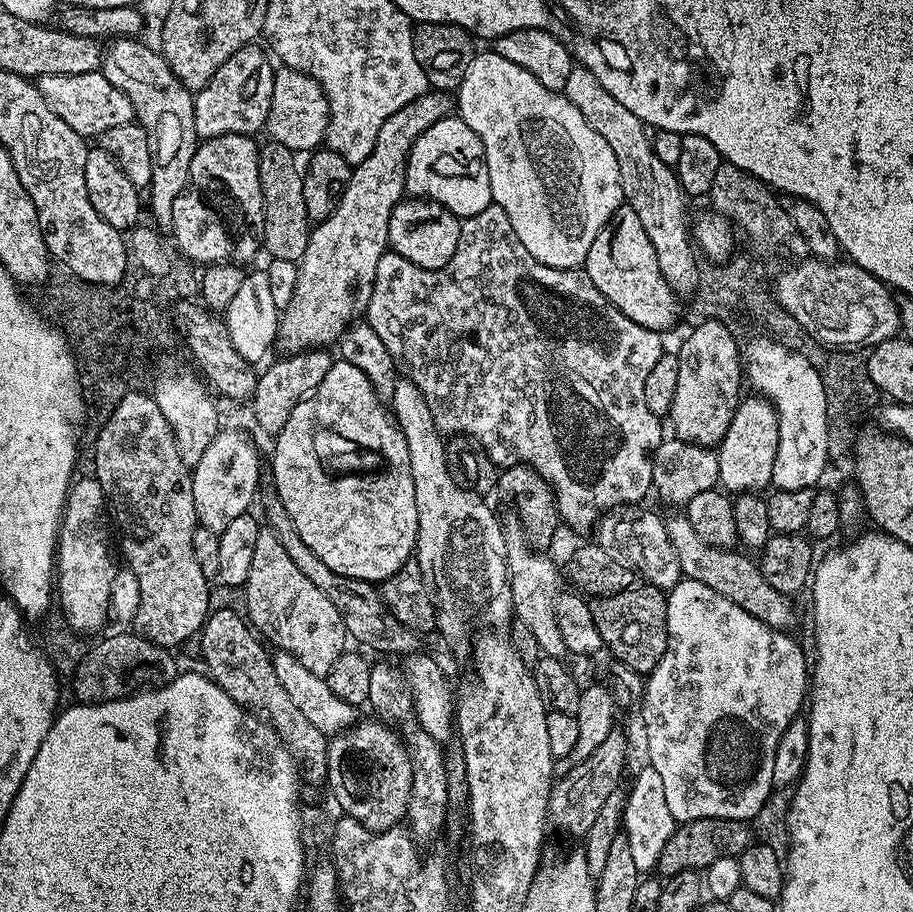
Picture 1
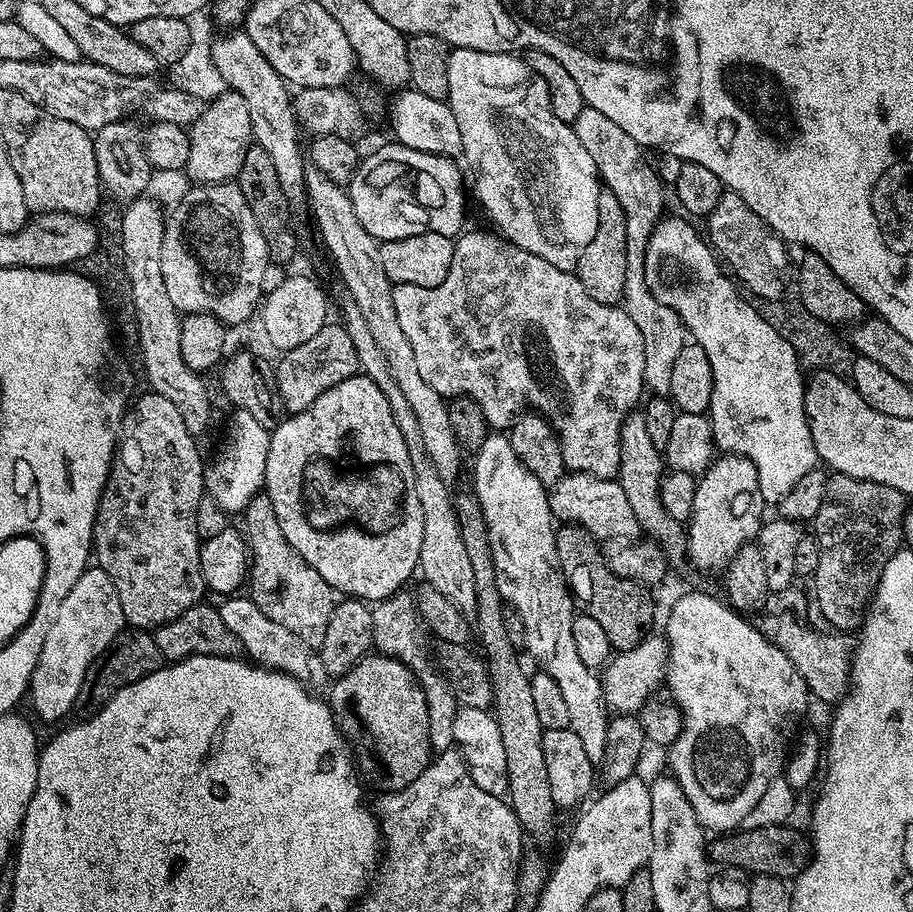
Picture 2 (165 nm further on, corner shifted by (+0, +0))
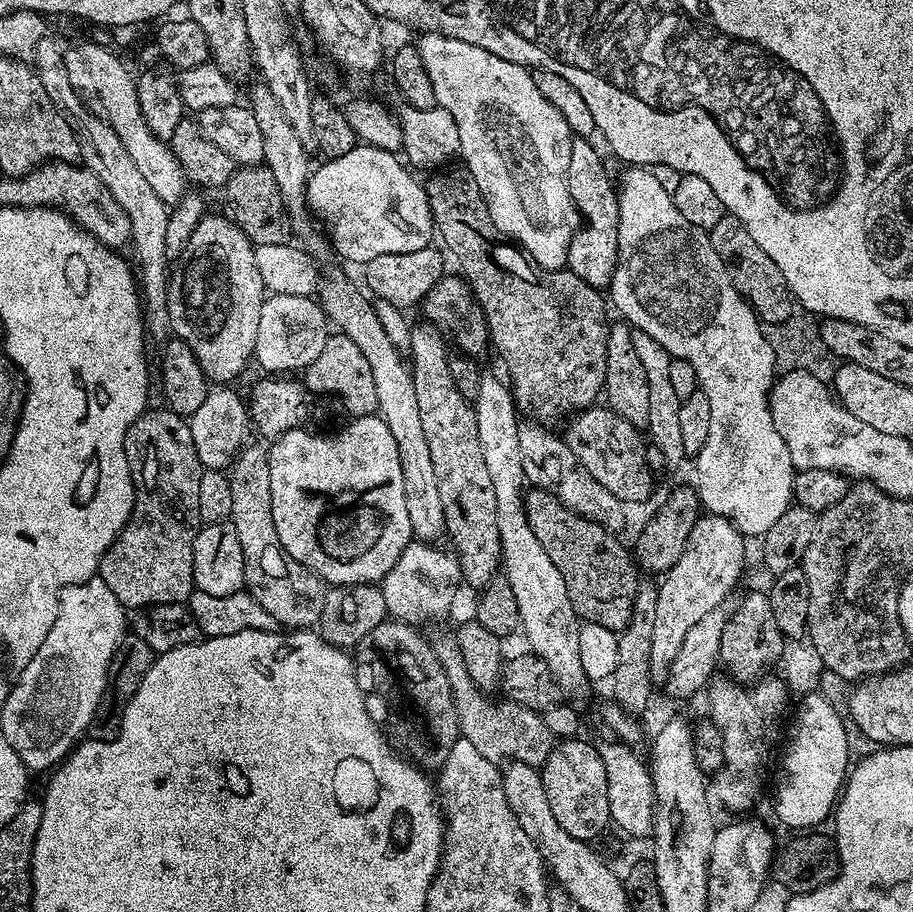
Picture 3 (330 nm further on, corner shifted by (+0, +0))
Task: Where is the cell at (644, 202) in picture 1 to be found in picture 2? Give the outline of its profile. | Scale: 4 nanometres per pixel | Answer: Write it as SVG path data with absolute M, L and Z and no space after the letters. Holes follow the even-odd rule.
M585 106L572 129L578 134L578 142L590 150L590 158L594 158L596 170L600 173L603 187L618 198L622 205L622 214L626 214L626 286L622 307L634 318L634 326L642 330L642 350L646 350L646 370L644 371L644 387L657 397L667 397L670 390L670 373L674 371L674 358L682 354L690 333L680 321L680 316L670 306L658 302L644 281L644 252L652 232L660 223L664 212L664 191L666 185L651 163L644 164L645 149L640 147L622 126L610 122L606 114Z

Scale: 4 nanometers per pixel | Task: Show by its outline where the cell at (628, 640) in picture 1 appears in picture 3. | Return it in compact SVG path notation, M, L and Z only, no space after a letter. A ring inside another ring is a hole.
M529 487L525 491L524 509L534 538L538 538L542 550L550 554L550 562L558 566L558 574L562 574L566 582L577 617L590 624L606 626L606 630L618 634L630 622L634 608L638 568L633 553L620 545L615 531L578 515L544 488Z

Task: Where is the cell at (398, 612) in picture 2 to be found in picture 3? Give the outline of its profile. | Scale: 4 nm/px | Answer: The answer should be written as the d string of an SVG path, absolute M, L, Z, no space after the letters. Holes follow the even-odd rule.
M413 542L400 552L382 583L382 598L386 598L388 616L403 624L424 626L427 620L440 620L456 600L456 587L461 587L460 563L451 551L436 548L432 542Z

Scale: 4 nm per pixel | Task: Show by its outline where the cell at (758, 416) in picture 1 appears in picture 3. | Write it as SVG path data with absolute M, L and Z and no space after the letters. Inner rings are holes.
M704 514L694 522L682 558L674 562L669 572L663 573L661 580L664 581L658 584L658 607L654 609L654 634L650 641L649 670L653 681L667 677L674 654L678 654L686 634L690 634L692 627L698 626L710 610L721 607L731 594L744 572L744 544L745 536L726 518Z

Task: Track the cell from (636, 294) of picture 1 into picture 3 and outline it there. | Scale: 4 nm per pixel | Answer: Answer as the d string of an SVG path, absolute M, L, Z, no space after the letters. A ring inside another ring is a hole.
M588 138L573 139L570 146L570 166L566 170L568 189L582 221L568 246L568 271L578 274L582 282L601 290L612 283L618 258L618 195L617 185L608 177L608 168L598 149Z

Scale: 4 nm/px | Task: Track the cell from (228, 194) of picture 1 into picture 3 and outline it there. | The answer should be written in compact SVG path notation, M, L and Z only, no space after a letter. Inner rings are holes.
M205 215L196 224L168 278L168 312L175 339L186 342L209 381L224 386L253 359L258 338L258 317L266 289L255 262L255 247L248 235L227 215Z

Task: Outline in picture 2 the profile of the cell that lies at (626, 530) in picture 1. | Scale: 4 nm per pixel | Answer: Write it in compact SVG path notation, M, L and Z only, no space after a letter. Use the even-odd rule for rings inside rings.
M568 472L557 484L551 485L548 501L557 521L567 522L587 535L589 532L597 536L597 541L603 542L610 538L635 540L641 535L640 523L638 518L634 518L630 498L626 498L626 490L622 490L619 479L603 480L585 472Z

